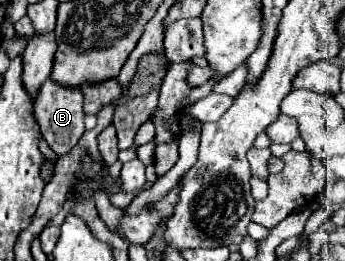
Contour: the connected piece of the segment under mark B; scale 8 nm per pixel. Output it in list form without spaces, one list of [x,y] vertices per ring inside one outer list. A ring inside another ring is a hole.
[[[47,79],[41,85],[41,91],[37,91],[33,113],[39,121],[43,139],[59,157],[69,153],[77,145],[77,141],[81,139],[81,135],[85,131],[85,127],[83,127],[83,117],[85,117],[83,91],[77,87],[61,87],[61,83],[53,83],[53,79]]]

